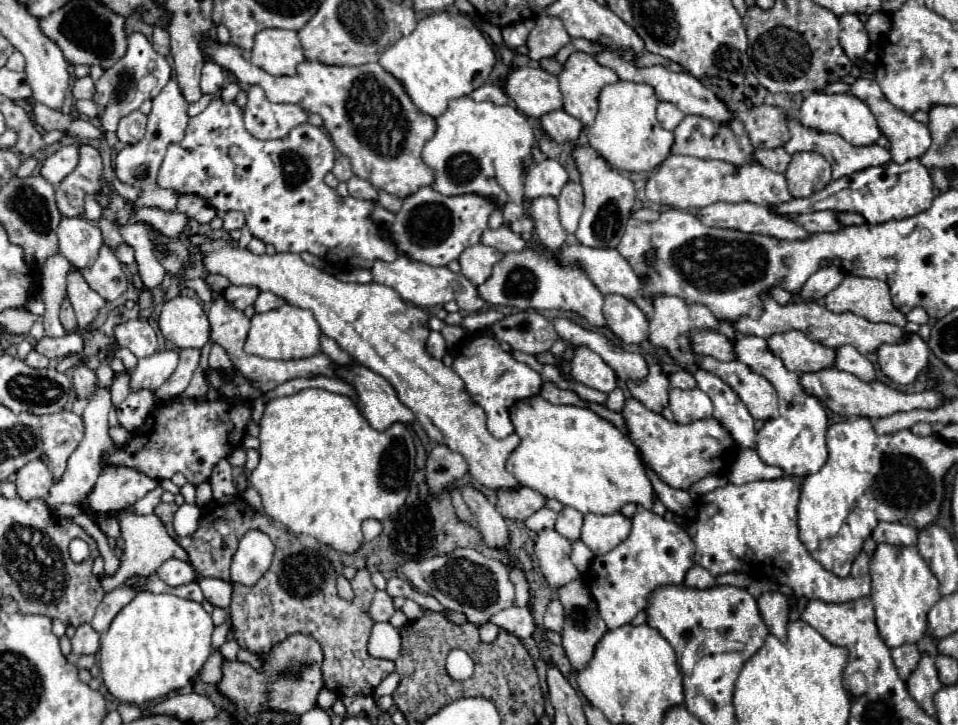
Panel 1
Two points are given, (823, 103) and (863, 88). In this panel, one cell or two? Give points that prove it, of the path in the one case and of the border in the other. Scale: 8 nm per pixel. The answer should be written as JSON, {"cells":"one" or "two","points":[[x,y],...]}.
{"cells":"two","points":[[848,93],[856,96],[869,107],[873,116],[875,116],[882,135]]}

